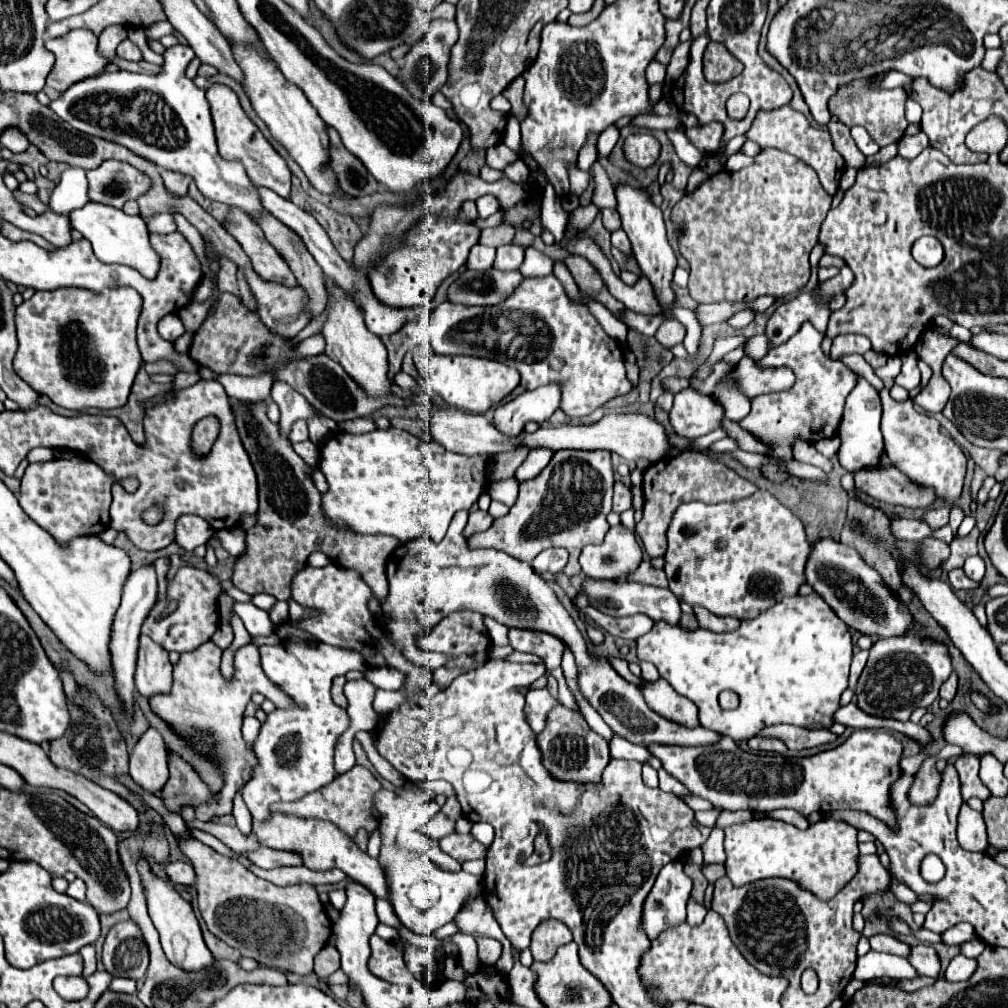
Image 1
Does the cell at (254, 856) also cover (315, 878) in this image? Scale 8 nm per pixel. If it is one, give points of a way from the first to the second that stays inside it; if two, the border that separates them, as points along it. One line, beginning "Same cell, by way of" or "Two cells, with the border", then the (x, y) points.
Two cells, with the border (251, 864), (255, 864), (256, 866), (259, 866), (263, 869), (303, 865)

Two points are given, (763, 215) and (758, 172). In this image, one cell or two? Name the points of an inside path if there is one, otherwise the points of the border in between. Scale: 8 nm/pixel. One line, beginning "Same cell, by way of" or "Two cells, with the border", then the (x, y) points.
Same cell, by way of (762, 202)

